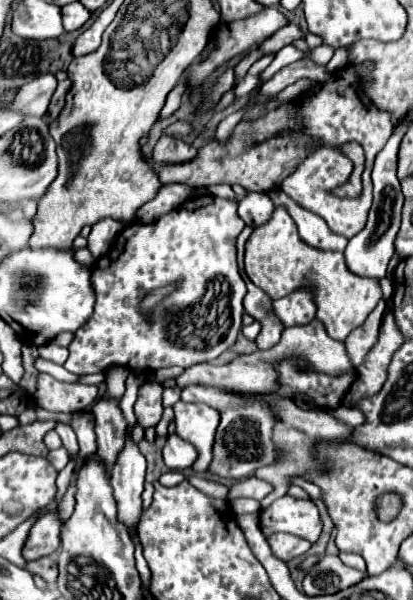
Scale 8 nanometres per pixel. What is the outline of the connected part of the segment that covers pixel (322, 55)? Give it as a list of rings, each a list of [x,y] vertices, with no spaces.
[[[319,45],[319,47],[311,49],[309,53],[301,53],[301,57],[307,57],[307,59],[311,59],[311,61],[317,63],[317,65],[327,65],[329,59],[333,57],[333,49],[327,47],[327,45],[325,45],[325,47]]]

